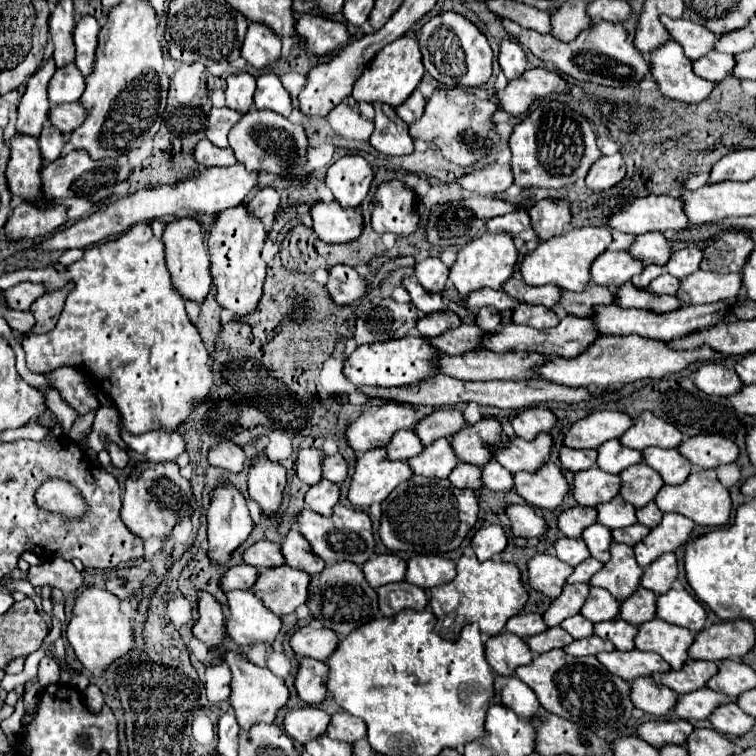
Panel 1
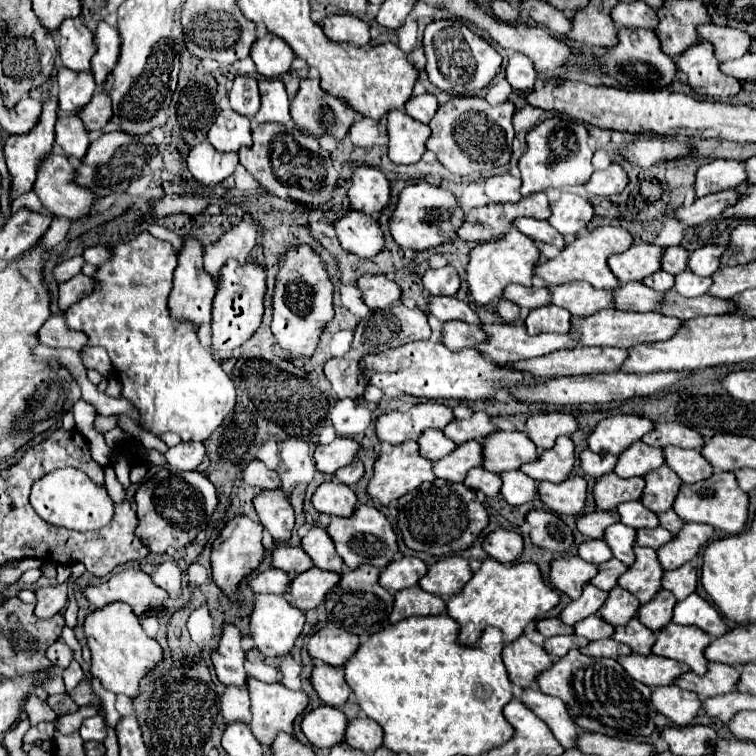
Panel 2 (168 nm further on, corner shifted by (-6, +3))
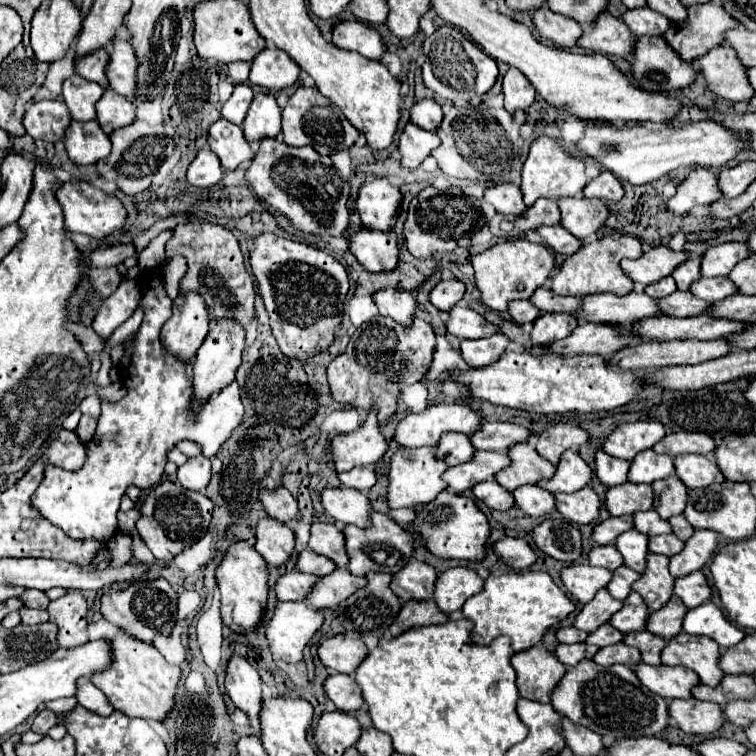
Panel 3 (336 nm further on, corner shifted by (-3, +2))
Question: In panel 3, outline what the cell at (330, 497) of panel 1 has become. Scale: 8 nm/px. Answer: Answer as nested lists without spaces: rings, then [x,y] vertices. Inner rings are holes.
[[[339,486],[339,488],[327,488],[321,496],[323,508],[329,516],[333,516],[337,522],[355,524],[359,528],[369,528],[369,514],[371,514],[371,502],[369,498],[353,488]]]

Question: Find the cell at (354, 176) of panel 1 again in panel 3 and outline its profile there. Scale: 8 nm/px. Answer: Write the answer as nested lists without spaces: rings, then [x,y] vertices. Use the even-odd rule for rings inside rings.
[[[375,178],[365,182],[357,198],[357,212],[361,214],[363,226],[389,232],[395,226],[401,200],[403,196],[399,188],[391,186],[387,178]]]

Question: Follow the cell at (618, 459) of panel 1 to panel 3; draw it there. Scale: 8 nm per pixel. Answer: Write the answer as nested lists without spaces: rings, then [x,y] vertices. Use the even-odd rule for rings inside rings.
[[[645,450],[637,454],[637,458],[631,462],[629,470],[629,482],[635,484],[653,484],[655,480],[663,480],[675,474],[673,458],[665,454],[657,454],[653,450]]]

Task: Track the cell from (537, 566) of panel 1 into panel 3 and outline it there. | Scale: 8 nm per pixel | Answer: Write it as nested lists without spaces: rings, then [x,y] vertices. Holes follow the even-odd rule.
[[[571,564],[561,570],[563,584],[583,604],[591,602],[597,590],[609,584],[609,578],[613,578],[613,572],[589,564]]]

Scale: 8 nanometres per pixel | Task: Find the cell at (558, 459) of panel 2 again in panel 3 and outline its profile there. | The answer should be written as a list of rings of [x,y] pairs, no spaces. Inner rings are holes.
[[[567,450],[557,464],[557,472],[551,480],[541,480],[539,486],[549,492],[577,492],[591,482],[591,468],[575,450]]]

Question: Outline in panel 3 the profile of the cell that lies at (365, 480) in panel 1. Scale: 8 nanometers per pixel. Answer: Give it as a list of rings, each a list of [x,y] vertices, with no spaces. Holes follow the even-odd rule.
[[[421,446],[421,448],[399,448],[395,456],[391,458],[391,468],[389,468],[389,508],[413,508],[419,504],[433,502],[433,498],[441,492],[447,490],[449,486],[443,482],[443,472],[447,470],[445,462],[435,456],[435,448],[431,446]]]

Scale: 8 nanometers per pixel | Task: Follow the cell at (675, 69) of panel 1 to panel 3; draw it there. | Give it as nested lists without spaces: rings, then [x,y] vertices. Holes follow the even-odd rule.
[[[717,46],[717,50],[697,58],[695,64],[707,78],[709,90],[721,98],[731,102],[747,102],[755,96],[755,90],[747,80],[747,68],[741,64],[731,46]]]

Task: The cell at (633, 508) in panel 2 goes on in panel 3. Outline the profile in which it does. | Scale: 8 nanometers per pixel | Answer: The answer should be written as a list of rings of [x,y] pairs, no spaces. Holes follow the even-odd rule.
[[[655,510],[649,512],[637,512],[635,516],[635,530],[647,534],[647,536],[659,536],[659,534],[671,534],[673,528],[667,520],[659,518]]]

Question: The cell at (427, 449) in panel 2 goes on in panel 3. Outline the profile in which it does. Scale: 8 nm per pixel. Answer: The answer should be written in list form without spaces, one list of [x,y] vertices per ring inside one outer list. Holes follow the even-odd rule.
[[[443,434],[441,442],[437,444],[437,458],[441,458],[447,466],[457,466],[463,462],[473,460],[477,450],[469,442],[465,434]]]

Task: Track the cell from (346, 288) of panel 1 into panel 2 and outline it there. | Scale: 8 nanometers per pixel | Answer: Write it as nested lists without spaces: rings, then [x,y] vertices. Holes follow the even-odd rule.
[[[366,273],[356,281],[356,285],[362,291],[364,303],[370,309],[386,309],[392,303],[400,301],[400,287],[384,275]]]

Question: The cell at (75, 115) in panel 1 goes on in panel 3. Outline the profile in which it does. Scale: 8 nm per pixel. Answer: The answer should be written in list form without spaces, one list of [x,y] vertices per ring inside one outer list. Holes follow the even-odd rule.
[[[105,90],[105,94],[97,102],[97,122],[101,124],[105,134],[129,126],[131,122],[135,122],[135,114],[137,106],[125,96],[113,94],[113,90]]]

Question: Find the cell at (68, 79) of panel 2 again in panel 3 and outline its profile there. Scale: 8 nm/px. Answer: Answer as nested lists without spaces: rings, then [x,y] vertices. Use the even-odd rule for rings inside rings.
[[[73,74],[71,78],[67,78],[63,84],[63,98],[65,98],[65,104],[69,106],[73,120],[79,120],[79,122],[95,120],[97,118],[95,104],[103,92],[105,90],[97,82],[89,82],[79,74]]]

